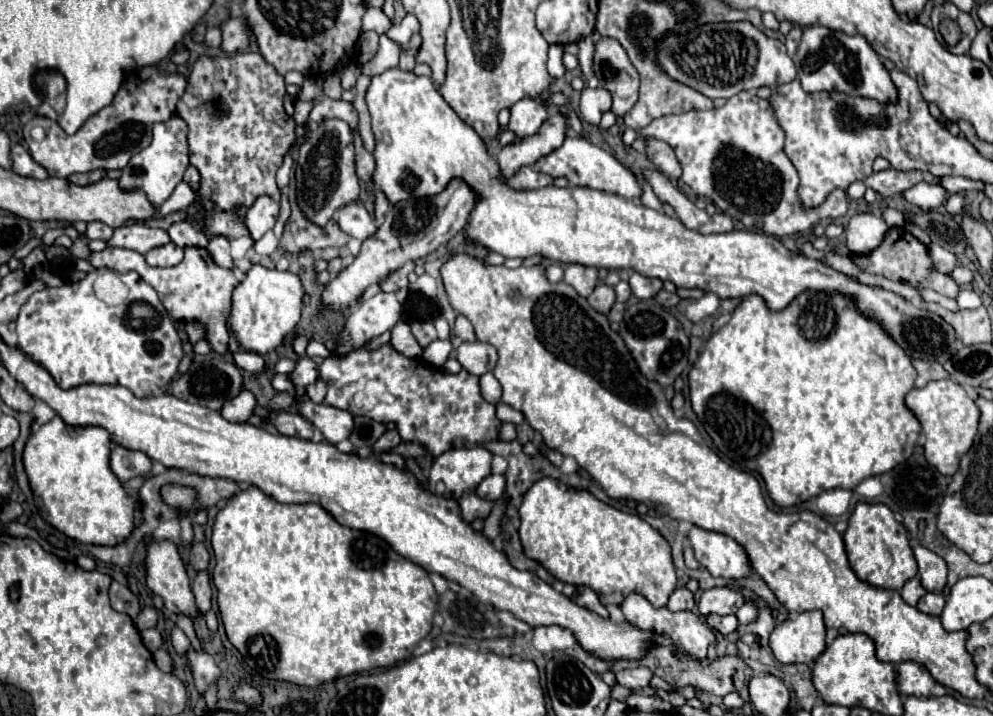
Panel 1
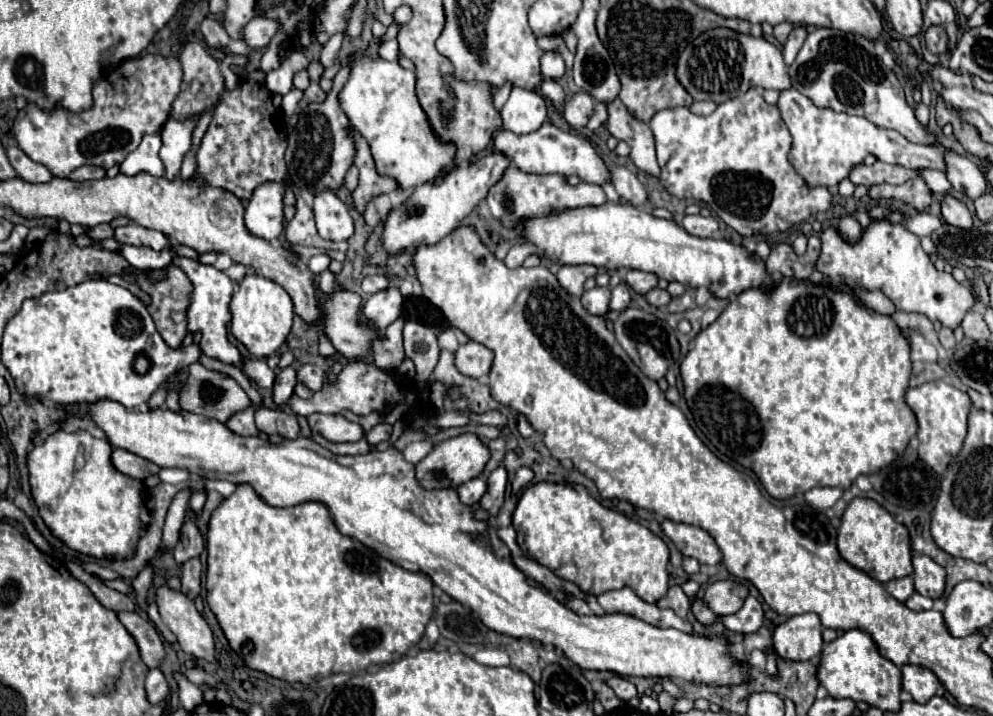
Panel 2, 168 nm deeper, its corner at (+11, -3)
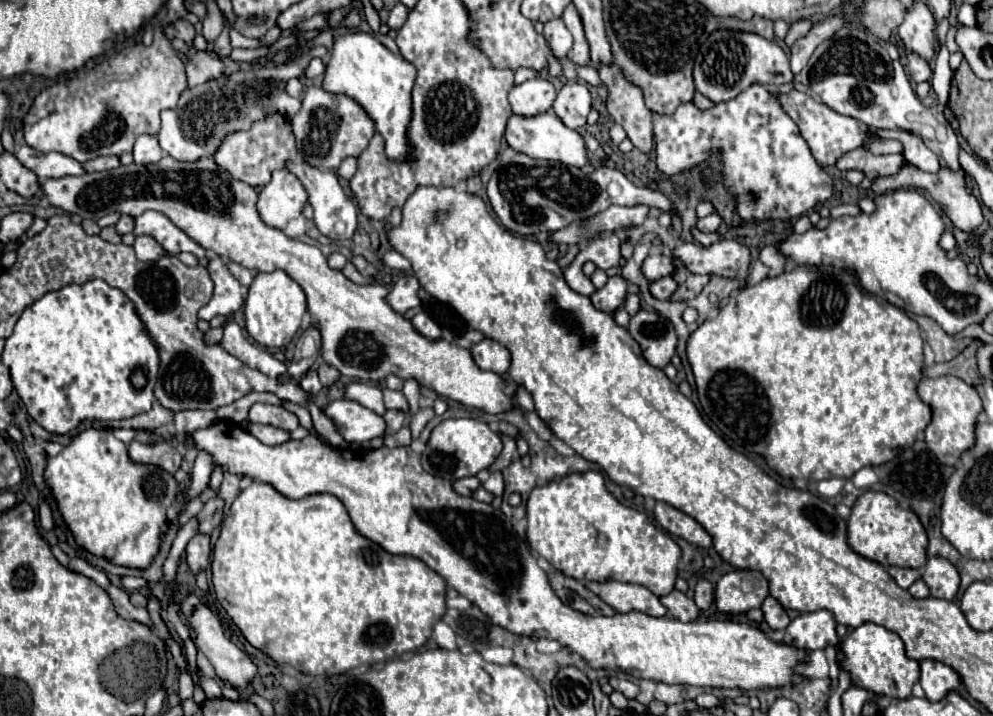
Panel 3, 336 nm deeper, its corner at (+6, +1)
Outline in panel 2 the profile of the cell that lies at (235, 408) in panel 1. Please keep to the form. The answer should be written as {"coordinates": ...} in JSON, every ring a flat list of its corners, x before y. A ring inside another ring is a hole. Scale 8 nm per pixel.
{"coordinates":[[253,407,243,409,241,413,235,413,233,417,229,417,229,421,225,425,233,433,237,433,237,435,257,435,257,427,255,427,255,421,253,421,253,413,255,413]]}

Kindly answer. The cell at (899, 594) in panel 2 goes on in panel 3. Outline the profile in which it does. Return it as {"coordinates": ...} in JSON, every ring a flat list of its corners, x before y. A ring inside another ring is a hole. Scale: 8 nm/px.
{"coordinates":[[888,567,888,573,894,577,894,581,902,587,908,589,916,579,920,579,918,569,904,569,904,567]]}

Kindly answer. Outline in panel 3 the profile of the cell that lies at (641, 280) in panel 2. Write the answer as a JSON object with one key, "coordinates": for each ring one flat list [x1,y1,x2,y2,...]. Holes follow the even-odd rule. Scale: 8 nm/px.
{"coordinates":[[662,253,658,255,648,255,644,265,642,265,642,271,646,275,648,281,656,281,660,277,666,277,674,271,674,265,672,265,672,257,666,257]]}

